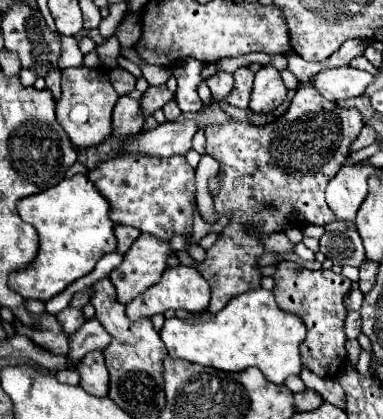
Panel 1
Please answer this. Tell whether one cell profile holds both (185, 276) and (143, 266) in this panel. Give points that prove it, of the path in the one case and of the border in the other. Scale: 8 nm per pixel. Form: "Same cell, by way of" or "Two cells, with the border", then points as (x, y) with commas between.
Two cells, with the border (125, 304), (140, 293), (143, 293), (148, 287), (155, 285), (161, 279), (162, 273), (167, 267)

